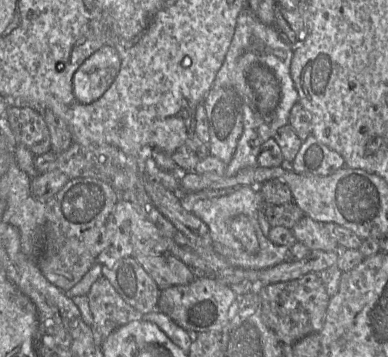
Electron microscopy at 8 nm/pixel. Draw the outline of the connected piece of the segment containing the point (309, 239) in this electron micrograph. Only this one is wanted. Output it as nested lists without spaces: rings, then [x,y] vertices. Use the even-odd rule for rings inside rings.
[[[308,216],[301,218],[291,229],[296,242],[300,242],[311,251],[334,251],[340,249],[337,242],[329,235],[324,224]]]

